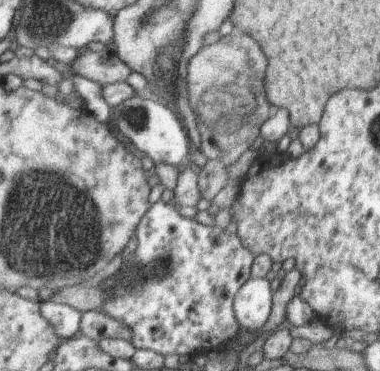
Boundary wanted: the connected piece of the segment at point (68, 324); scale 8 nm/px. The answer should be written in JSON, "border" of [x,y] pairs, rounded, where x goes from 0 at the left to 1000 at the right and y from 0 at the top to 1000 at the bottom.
{"border":[[[113,814],[108,846],[145,881],[153,908],[171,919],[211,887],[216,844],[163,814]]]}

